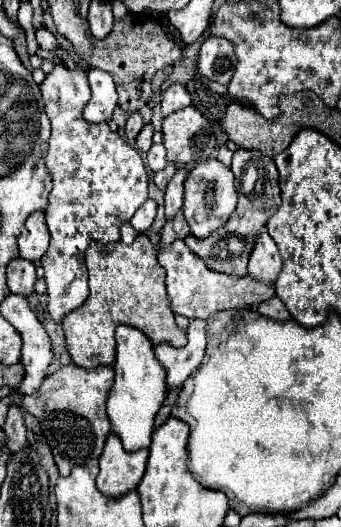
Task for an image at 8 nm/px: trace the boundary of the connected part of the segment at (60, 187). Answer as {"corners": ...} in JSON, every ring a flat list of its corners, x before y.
{"corners":[[55,64,53,72,49,72,41,84,41,94,45,102,45,112,51,120,51,138,49,152,45,156,47,170,53,180,53,190,49,194,49,206,45,210,47,228,51,232,51,244,45,256,41,258,41,266,45,268,47,282,47,310,53,320,61,322,61,318,79,308,83,300,89,296,88,272,84,264,84,254,91,240,109,244,119,240,119,226,135,214,135,210,147,200,147,170,143,158,137,148,127,144,117,132,111,132,109,126,97,126,83,120,83,108,91,98,87,74,79,68,71,70,67,64]]}

